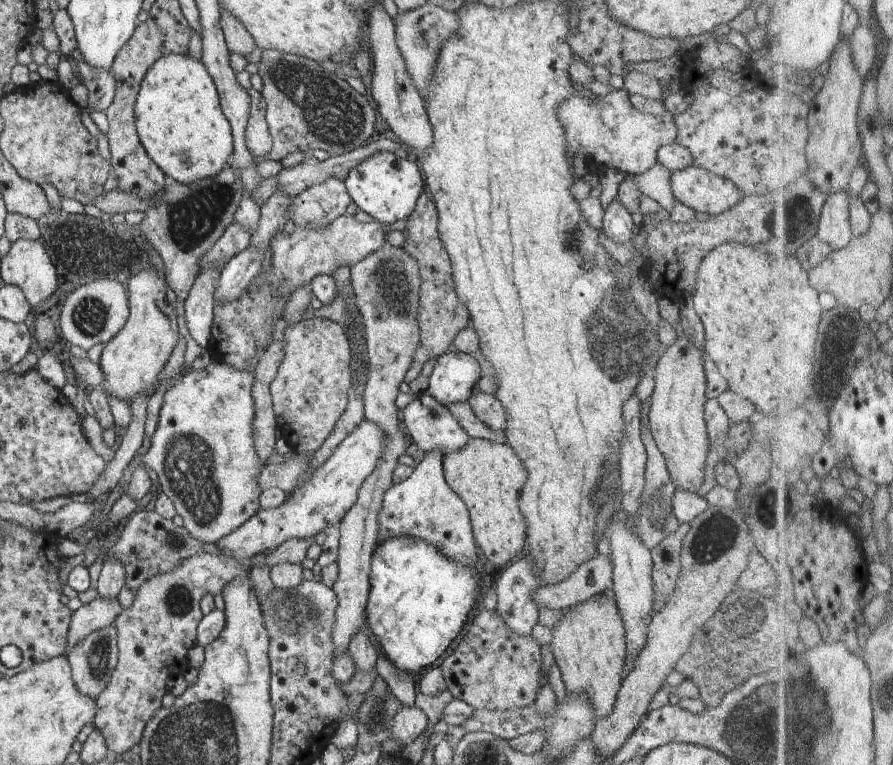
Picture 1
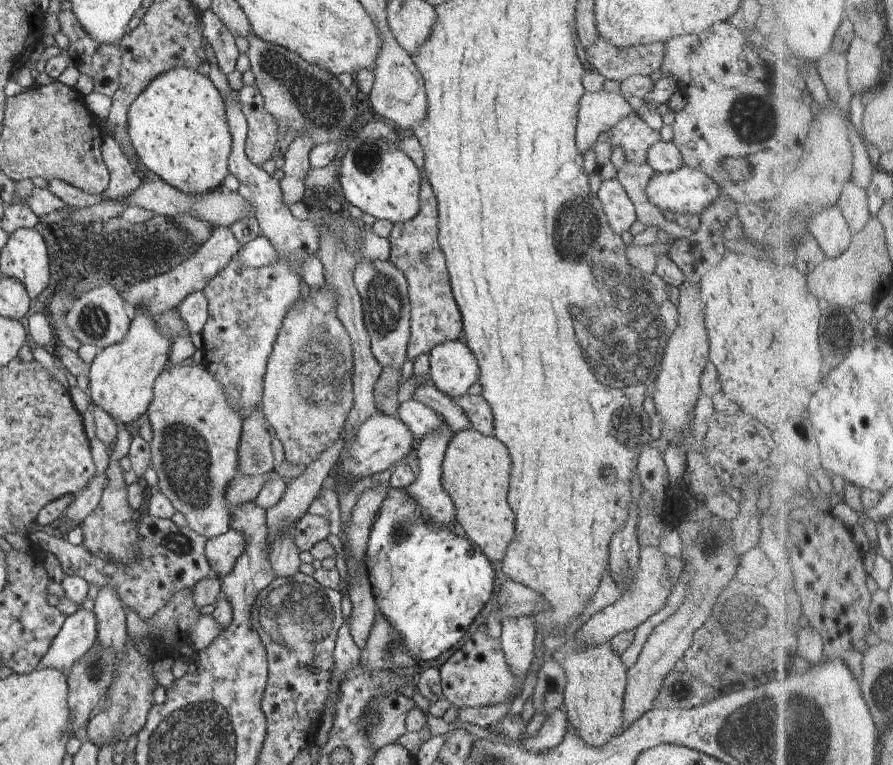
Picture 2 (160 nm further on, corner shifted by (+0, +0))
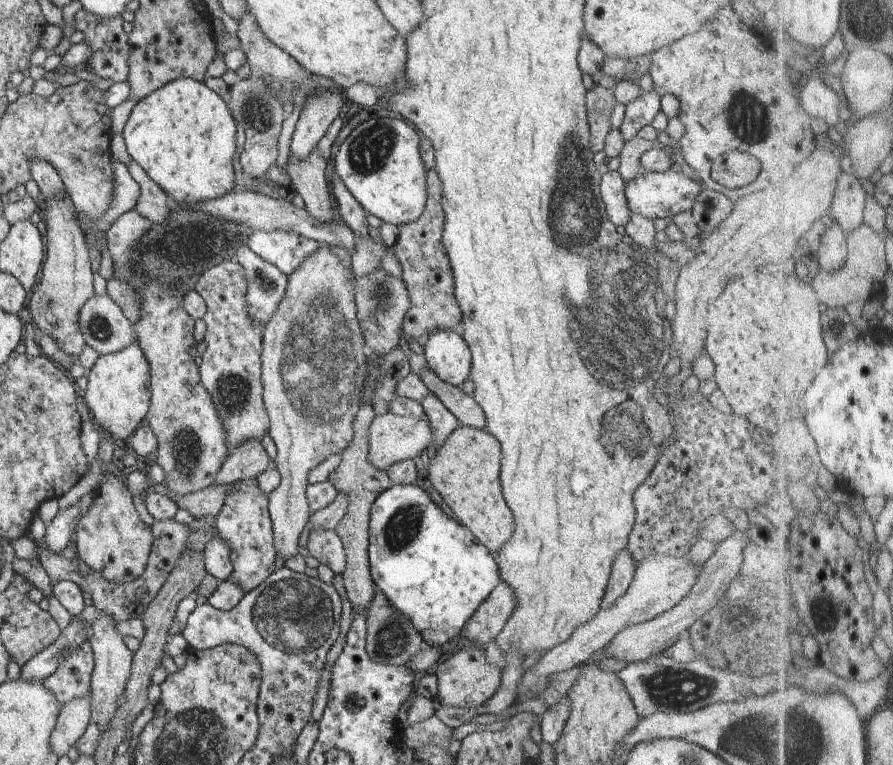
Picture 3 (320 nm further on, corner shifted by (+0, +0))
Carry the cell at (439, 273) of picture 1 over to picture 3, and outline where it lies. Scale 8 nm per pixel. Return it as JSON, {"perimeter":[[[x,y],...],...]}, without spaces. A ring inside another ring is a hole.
{"perimeter":[[[433,169],[425,173],[426,203],[423,212],[410,223],[397,225],[396,239],[391,247],[401,264],[400,279],[406,286],[409,306],[402,318],[405,339],[422,341],[428,332],[435,329],[458,329],[460,310],[454,299],[454,282],[451,265],[441,244],[444,212],[440,205],[442,188],[439,177]]]}

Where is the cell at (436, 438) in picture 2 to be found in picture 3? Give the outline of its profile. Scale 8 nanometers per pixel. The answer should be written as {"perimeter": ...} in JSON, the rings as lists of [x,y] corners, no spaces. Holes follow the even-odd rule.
{"perimeter":[[[434,393],[425,395],[419,404],[432,430],[432,443],[426,448],[431,458],[446,436],[458,425],[458,420],[443,406]]]}

